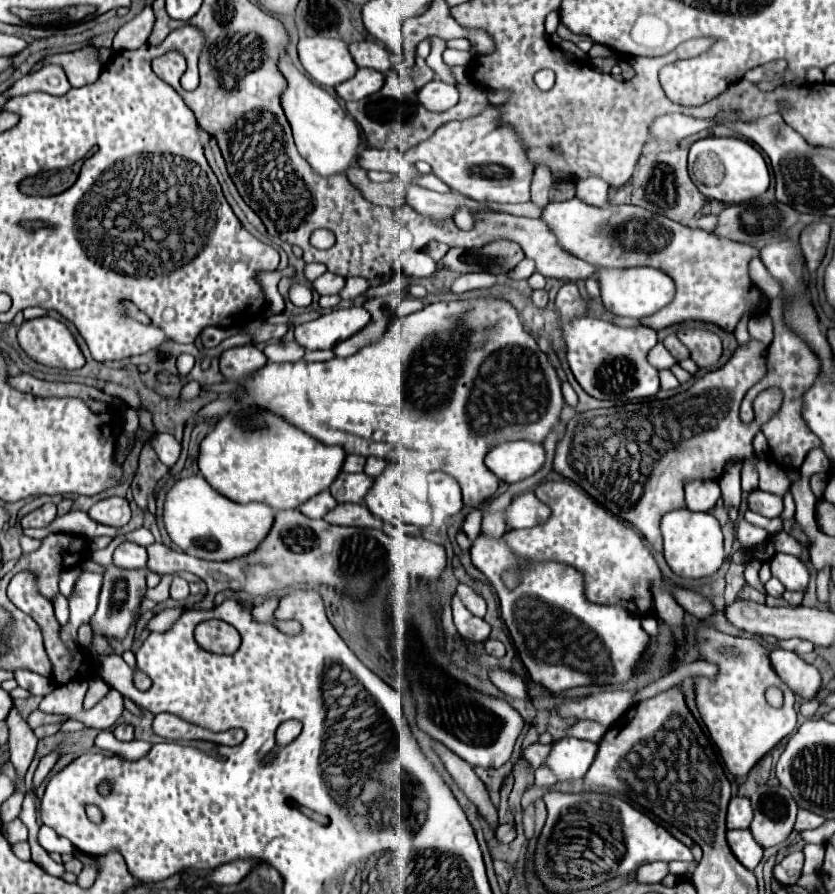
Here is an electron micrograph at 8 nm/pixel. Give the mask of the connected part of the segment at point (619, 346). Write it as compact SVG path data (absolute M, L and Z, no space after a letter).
M563 285L555 299L555 311L561 319L561 335L565 343L567 363L577 383L595 399L629 401L651 397L659 391L659 371L647 361L647 353L657 343L651 327L619 327L603 319L589 317L589 305L581 299L577 285Z

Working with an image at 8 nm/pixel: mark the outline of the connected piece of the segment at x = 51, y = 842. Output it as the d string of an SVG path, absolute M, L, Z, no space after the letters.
M41 825L41 831L39 831L39 845L49 851L49 853L73 853L75 847L71 845L71 841L67 841L65 837L57 835L51 827L47 825Z

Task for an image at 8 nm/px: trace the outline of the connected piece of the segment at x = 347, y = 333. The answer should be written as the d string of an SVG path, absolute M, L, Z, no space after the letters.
M363 307L335 309L327 315L321 315L319 319L297 325L295 341L309 351L333 349L339 341L345 341L359 333L369 321L371 315Z

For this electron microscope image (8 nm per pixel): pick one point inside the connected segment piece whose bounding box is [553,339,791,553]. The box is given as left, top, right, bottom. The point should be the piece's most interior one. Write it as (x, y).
(635, 459)

